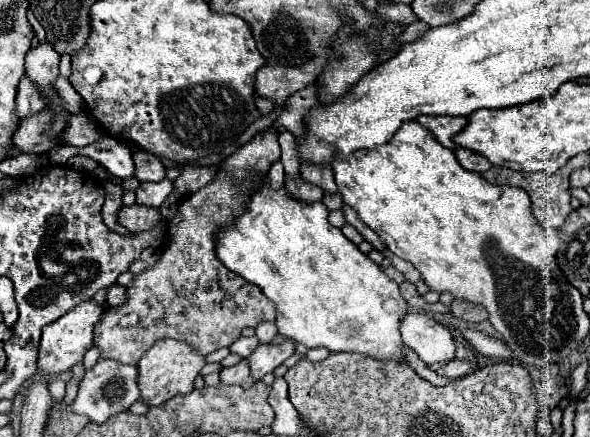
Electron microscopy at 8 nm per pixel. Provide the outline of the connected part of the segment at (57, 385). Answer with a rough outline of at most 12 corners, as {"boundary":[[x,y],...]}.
{"boundary":[[62,380],[50,382],[52,402],[62,402],[66,384]]}

